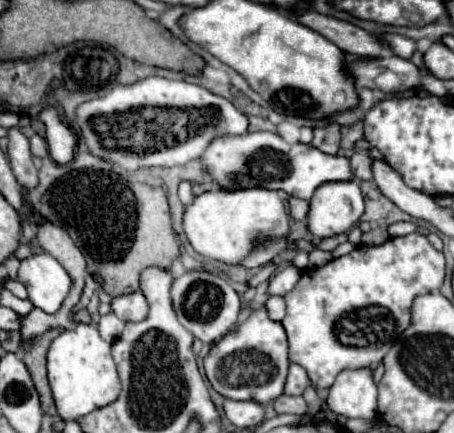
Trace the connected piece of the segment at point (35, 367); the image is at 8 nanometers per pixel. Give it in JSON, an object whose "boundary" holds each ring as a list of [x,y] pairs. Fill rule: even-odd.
{"boundary":[[[52,328],[48,332],[44,332],[34,344],[32,348],[24,354],[24,364],[26,368],[30,370],[32,374],[32,380],[34,380],[34,386],[40,394],[40,402],[42,402],[42,410],[50,416],[56,416],[56,406],[54,406],[54,400],[52,400],[52,392],[50,392],[50,386],[48,386],[48,378],[46,378],[46,352],[48,352],[48,346],[50,342],[60,334],[62,330],[60,328]]]}

